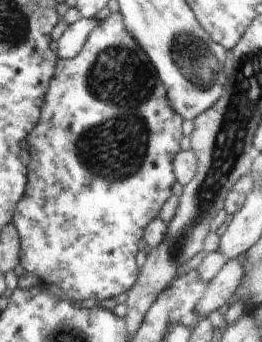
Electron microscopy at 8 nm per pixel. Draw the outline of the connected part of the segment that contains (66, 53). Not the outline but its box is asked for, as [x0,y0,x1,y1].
[55,17,99,59]

